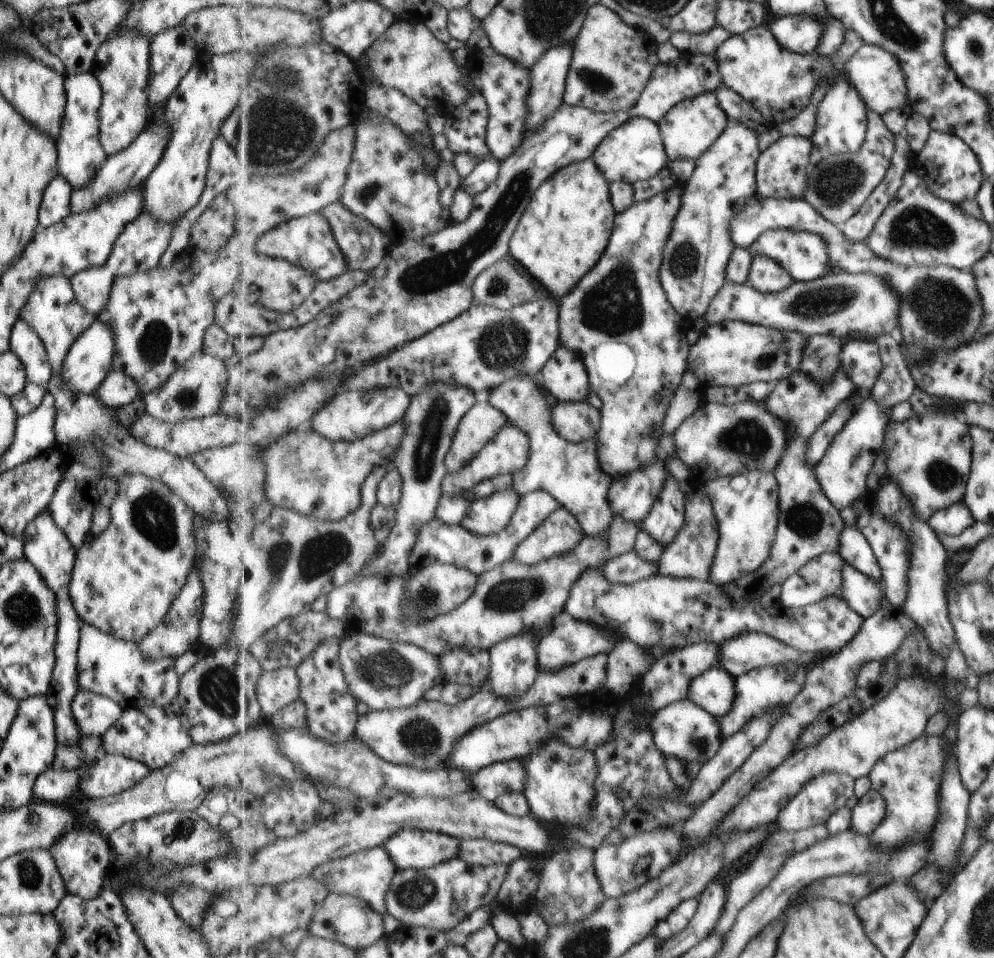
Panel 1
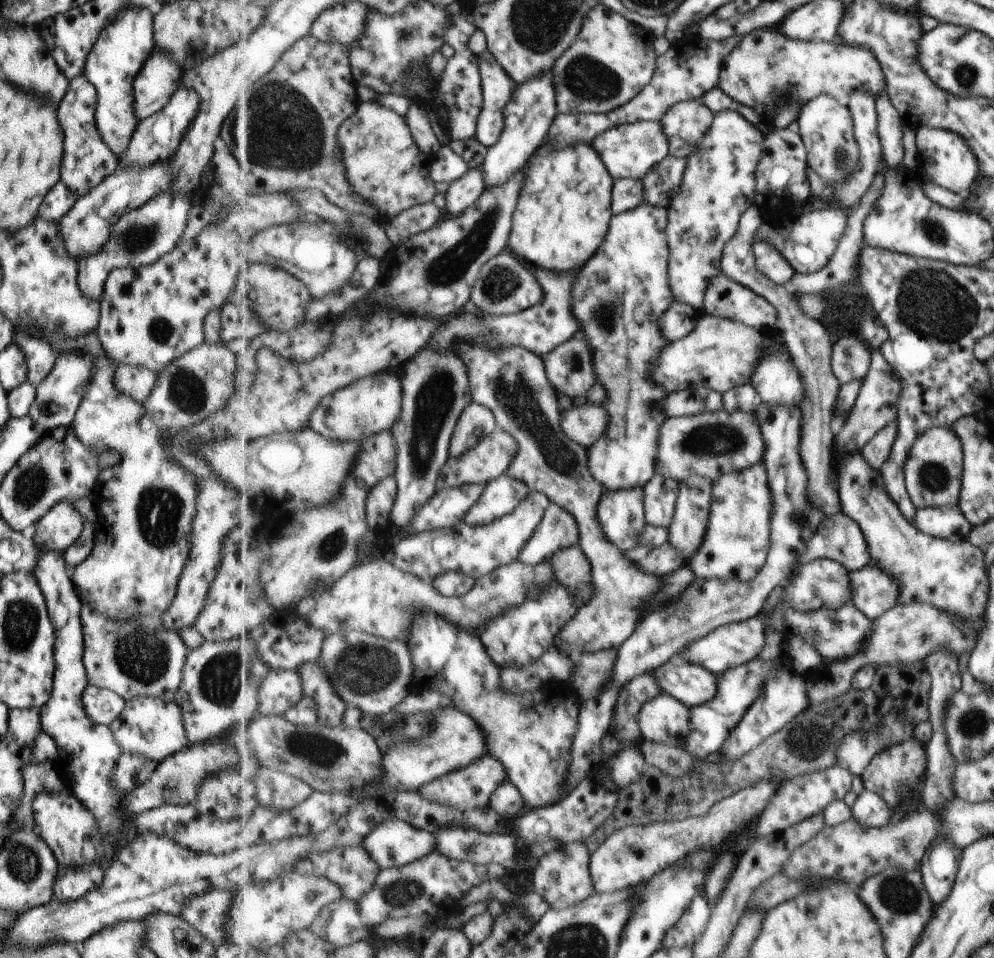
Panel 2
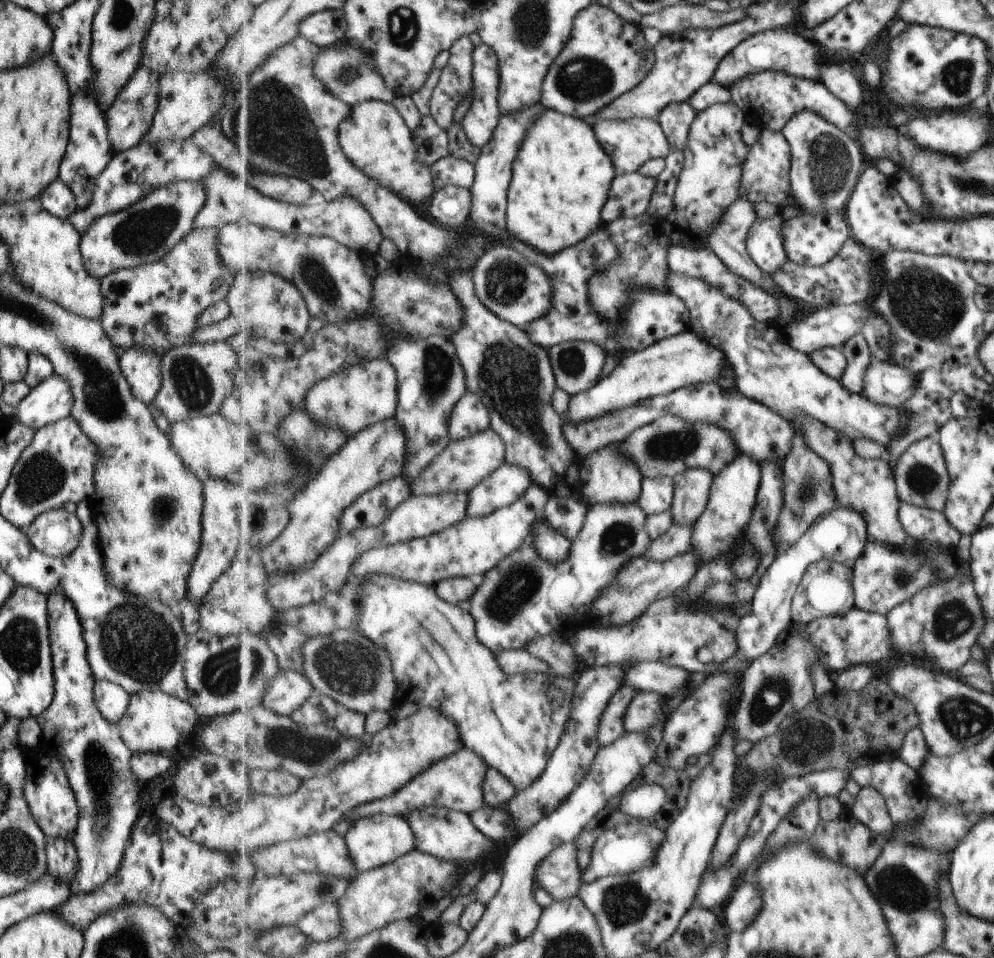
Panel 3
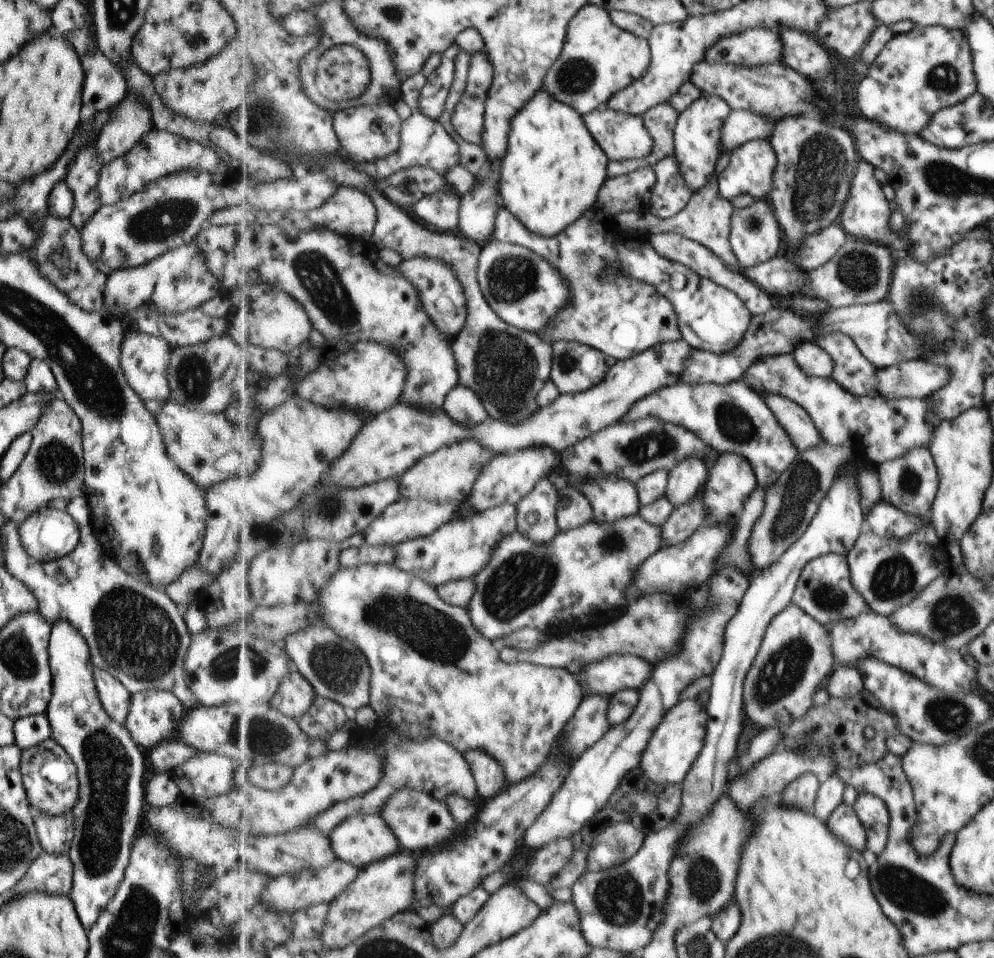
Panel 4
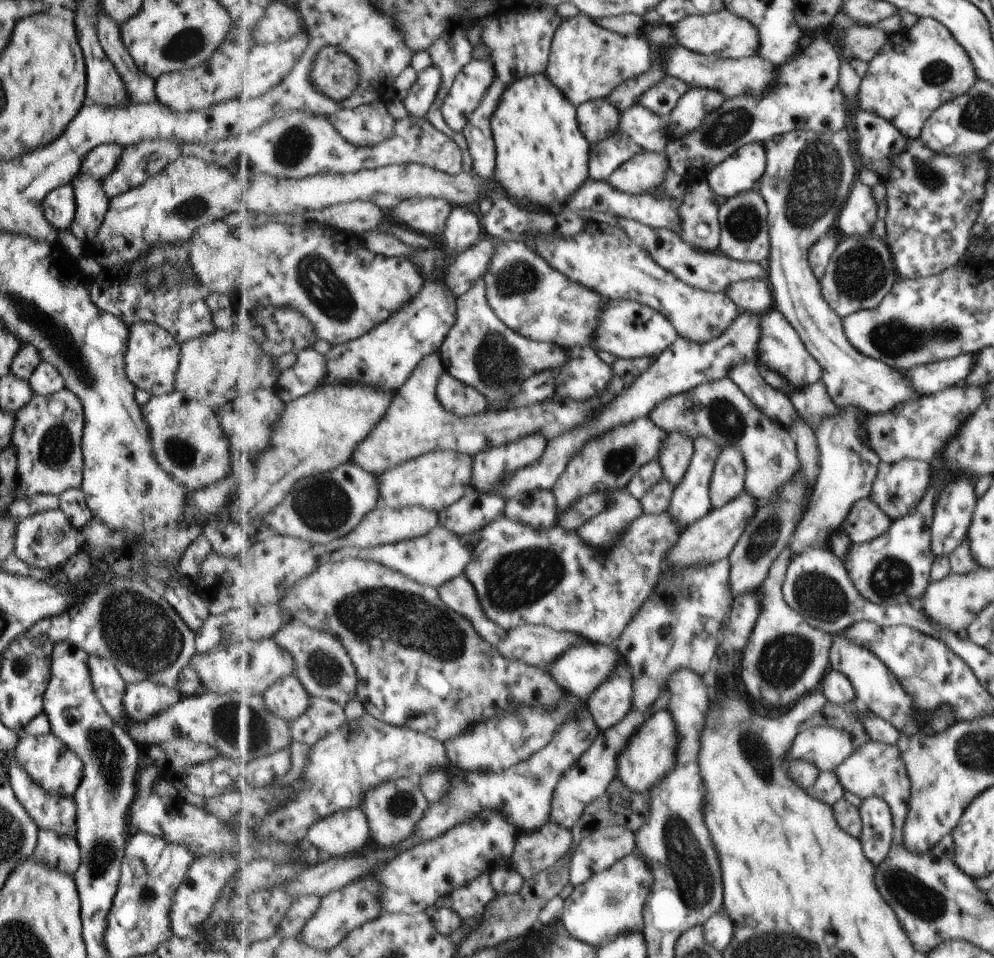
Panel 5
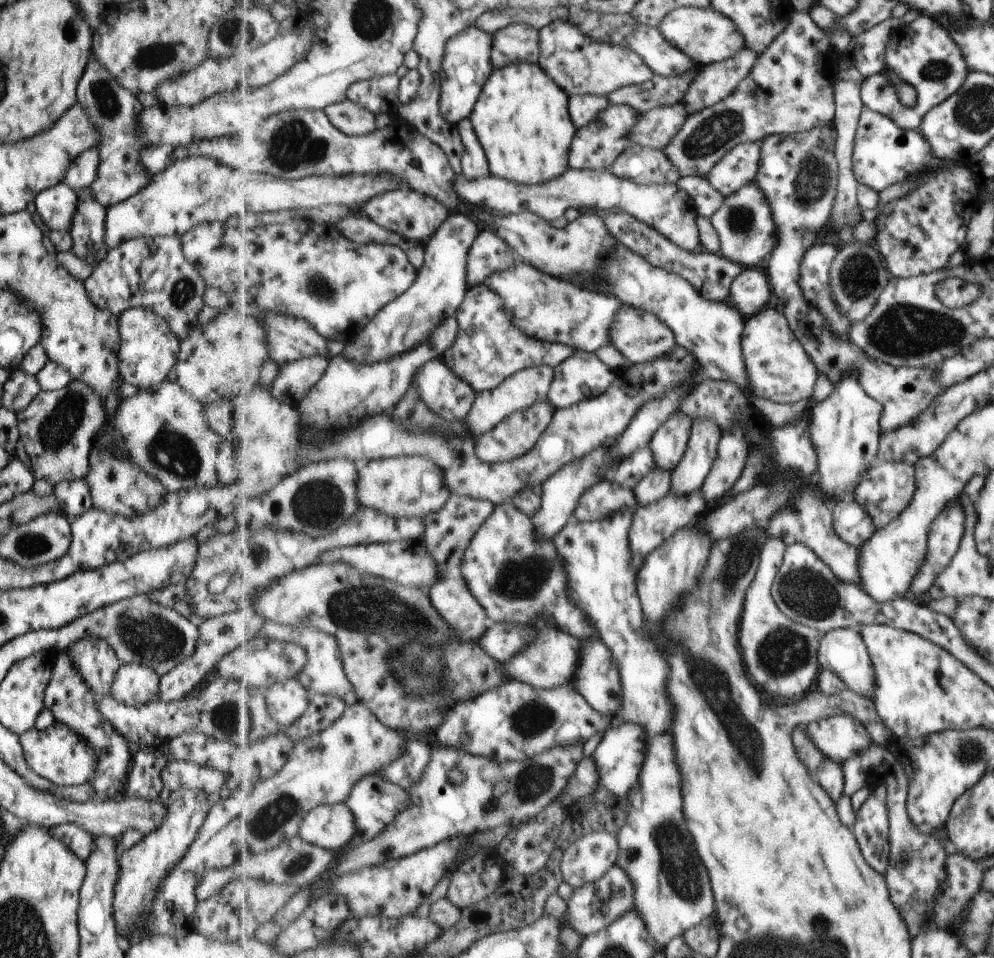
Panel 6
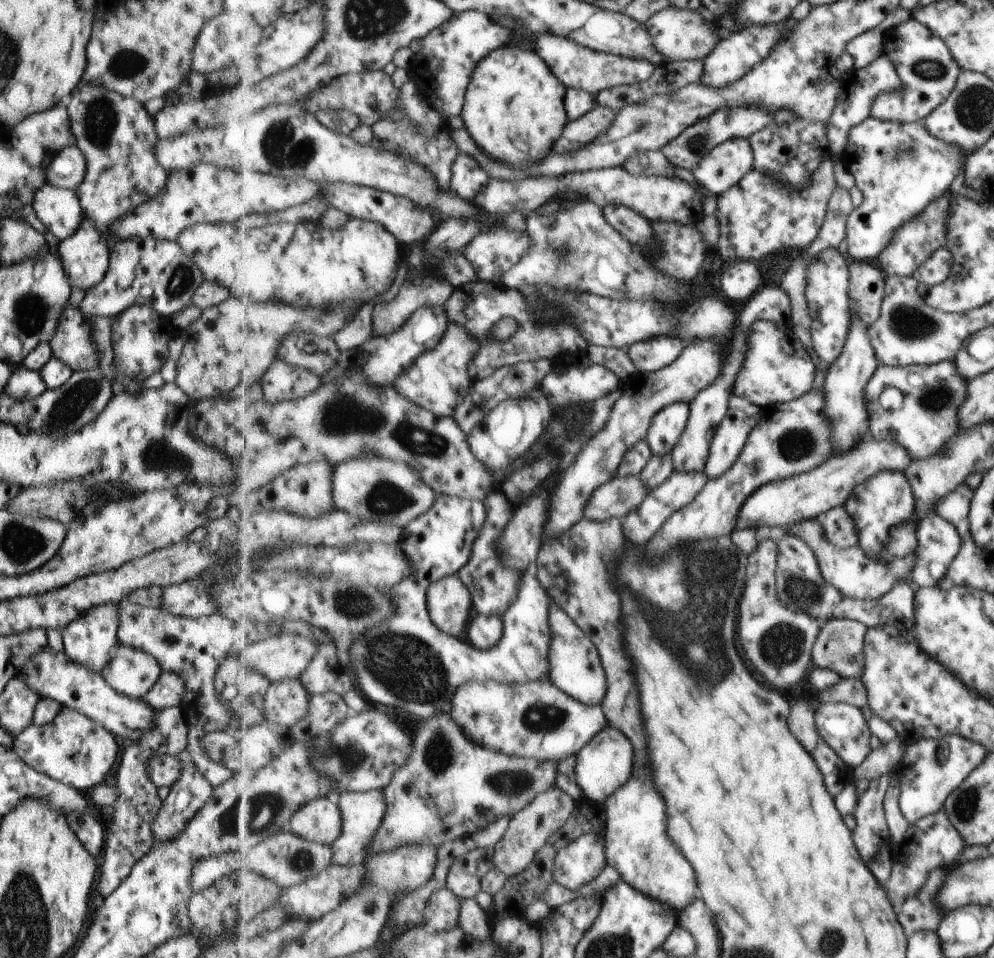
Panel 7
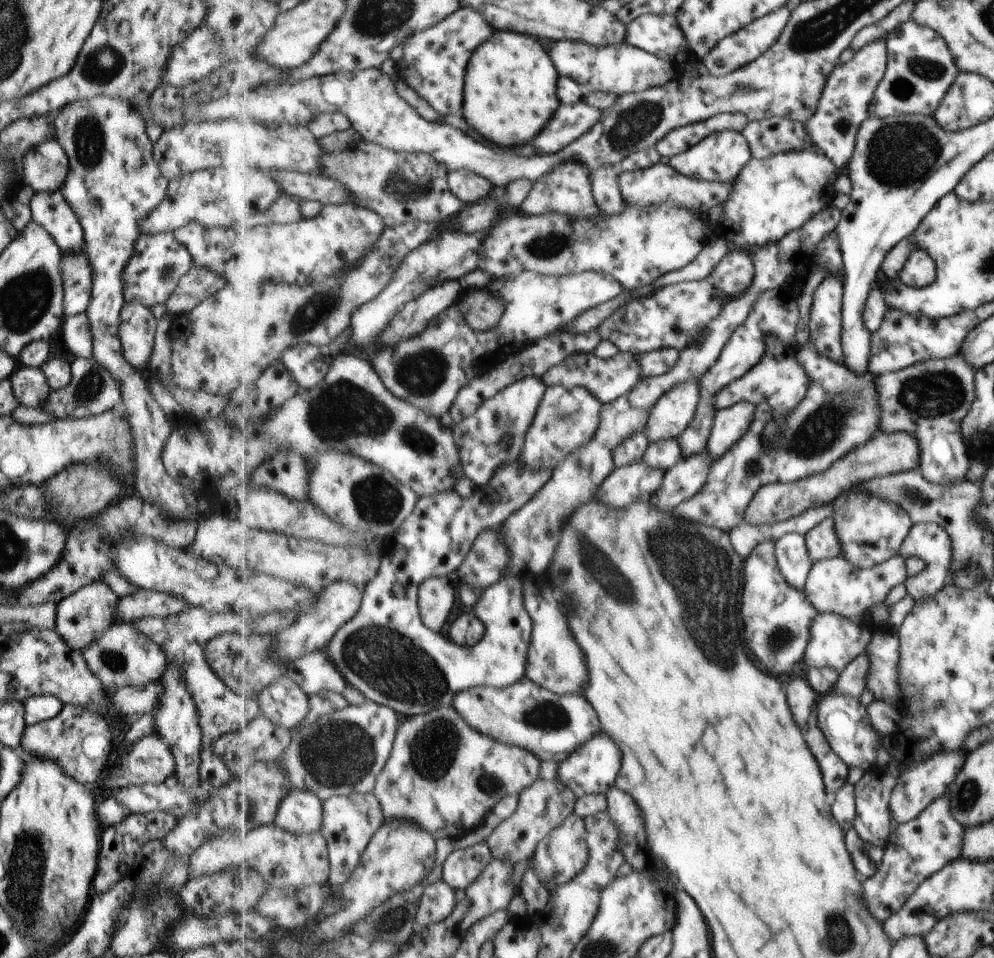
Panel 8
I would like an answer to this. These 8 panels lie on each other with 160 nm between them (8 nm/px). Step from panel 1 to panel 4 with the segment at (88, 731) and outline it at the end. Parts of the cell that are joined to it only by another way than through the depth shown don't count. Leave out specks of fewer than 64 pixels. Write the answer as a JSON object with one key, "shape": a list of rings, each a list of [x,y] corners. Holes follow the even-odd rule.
{"shape":[[[95,667],[92,676],[96,696],[103,711],[109,719],[123,725],[128,712],[130,695],[111,674],[102,669]]]}

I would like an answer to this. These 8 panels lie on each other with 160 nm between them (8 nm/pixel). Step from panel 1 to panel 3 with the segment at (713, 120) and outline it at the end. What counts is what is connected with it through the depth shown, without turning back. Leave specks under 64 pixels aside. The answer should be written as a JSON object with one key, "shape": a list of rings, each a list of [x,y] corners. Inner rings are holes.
{"shape":[[[689,102],[671,104],[659,114],[657,121],[670,141],[671,150],[683,151],[690,141],[691,124],[698,113]]]}

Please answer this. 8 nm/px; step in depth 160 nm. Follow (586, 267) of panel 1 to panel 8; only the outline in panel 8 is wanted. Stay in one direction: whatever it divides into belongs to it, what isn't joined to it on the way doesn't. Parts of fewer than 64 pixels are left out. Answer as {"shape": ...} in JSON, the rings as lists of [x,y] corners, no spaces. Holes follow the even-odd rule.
{"shape":[[[495,30],[494,35],[474,52],[467,67],[464,110],[461,114],[470,128],[503,150],[513,150],[535,140],[562,105],[558,97],[558,68],[537,39],[523,33]]]}

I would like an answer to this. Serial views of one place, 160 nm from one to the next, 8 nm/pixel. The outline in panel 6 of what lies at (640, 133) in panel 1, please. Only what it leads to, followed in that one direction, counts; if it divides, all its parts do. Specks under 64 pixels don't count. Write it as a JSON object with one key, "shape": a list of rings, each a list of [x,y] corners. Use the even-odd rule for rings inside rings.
{"shape":[[[576,95],[570,96],[571,119],[577,129],[584,128],[599,119],[611,106],[608,96]]]}

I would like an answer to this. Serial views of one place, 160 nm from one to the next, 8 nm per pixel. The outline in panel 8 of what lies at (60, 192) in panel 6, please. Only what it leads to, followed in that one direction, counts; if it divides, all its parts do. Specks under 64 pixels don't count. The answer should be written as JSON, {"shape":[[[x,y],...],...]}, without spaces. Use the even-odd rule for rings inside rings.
{"shape":[[[58,190],[34,192],[27,209],[29,210],[29,220],[45,229],[45,232],[53,239],[53,242],[60,250],[61,256],[70,255],[74,252],[81,253],[84,250],[84,234],[77,215],[72,212],[71,207],[65,202]]]}

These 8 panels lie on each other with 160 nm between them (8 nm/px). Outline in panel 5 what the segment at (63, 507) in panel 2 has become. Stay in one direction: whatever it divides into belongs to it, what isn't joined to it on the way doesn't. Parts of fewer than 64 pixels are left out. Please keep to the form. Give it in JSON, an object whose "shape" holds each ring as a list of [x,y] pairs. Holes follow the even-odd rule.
{"shape":[[[58,509],[37,512],[18,520],[13,534],[13,556],[26,566],[42,570],[54,569],[65,564],[78,549],[78,530]]]}

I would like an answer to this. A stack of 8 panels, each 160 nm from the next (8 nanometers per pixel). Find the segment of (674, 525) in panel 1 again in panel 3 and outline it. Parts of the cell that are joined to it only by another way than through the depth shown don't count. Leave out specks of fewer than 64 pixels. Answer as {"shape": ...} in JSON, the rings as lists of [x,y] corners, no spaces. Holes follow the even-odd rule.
{"shape":[[[645,477],[642,485],[642,496],[638,503],[648,516],[667,512],[667,510],[672,510],[674,493],[673,477]]]}

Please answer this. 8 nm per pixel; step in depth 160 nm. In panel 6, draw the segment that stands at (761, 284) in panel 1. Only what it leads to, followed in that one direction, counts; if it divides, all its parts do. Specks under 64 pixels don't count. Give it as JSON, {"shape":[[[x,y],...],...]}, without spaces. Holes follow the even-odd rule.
{"shape":[[[753,182],[734,195],[725,197],[723,206],[712,217],[712,224],[721,240],[721,253],[727,259],[745,267],[759,266],[777,246],[778,229],[766,194]]]}

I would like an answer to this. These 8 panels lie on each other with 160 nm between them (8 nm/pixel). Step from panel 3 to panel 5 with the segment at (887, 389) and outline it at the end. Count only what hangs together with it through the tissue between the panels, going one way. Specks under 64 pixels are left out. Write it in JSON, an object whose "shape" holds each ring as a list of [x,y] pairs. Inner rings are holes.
{"shape":[[[963,353],[954,359],[923,364],[903,372],[910,378],[914,388],[922,395],[931,395],[945,388],[960,385],[975,368],[975,353]]]}

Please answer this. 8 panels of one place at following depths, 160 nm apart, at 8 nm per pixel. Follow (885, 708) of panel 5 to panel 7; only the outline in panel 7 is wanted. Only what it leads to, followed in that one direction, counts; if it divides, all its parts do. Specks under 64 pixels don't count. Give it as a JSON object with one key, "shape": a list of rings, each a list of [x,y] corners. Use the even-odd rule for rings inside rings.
{"shape":[[[833,619],[822,624],[812,652],[813,666],[838,672],[843,679],[861,679],[866,667],[866,634],[868,626],[862,622],[849,619]]]}

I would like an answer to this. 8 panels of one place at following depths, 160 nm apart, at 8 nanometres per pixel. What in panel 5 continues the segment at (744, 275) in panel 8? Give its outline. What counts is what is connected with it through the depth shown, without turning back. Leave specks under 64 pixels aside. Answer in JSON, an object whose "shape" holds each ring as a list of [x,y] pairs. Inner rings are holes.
{"shape":[[[741,281],[729,288],[726,294],[745,313],[764,315],[772,310],[773,298],[771,298],[771,290],[765,282]]]}

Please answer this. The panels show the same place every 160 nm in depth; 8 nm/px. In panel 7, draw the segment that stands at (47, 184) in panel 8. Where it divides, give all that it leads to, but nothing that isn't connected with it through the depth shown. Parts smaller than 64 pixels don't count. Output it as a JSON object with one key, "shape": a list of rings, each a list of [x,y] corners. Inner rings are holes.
{"shape":[[[75,145],[59,149],[48,164],[45,183],[74,191],[83,180],[85,169],[83,153]]]}

